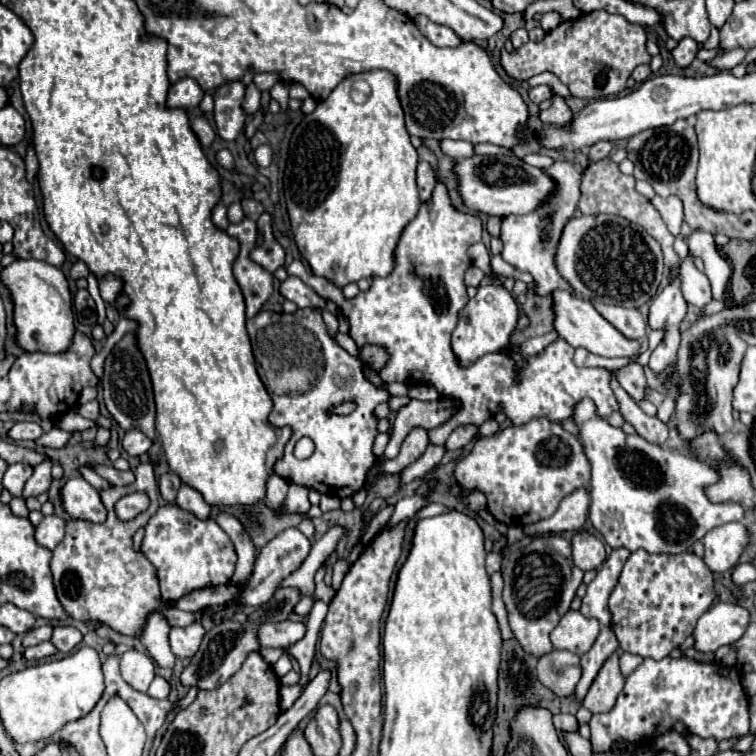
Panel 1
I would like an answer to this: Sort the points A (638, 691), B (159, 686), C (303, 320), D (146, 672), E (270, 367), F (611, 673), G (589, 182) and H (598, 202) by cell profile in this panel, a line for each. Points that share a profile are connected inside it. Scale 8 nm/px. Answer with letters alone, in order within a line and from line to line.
A
B
C E
D
F
G H

